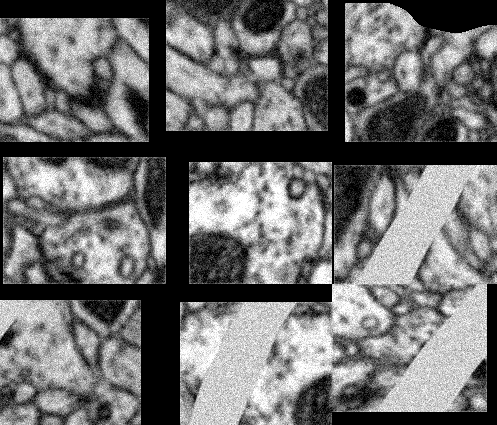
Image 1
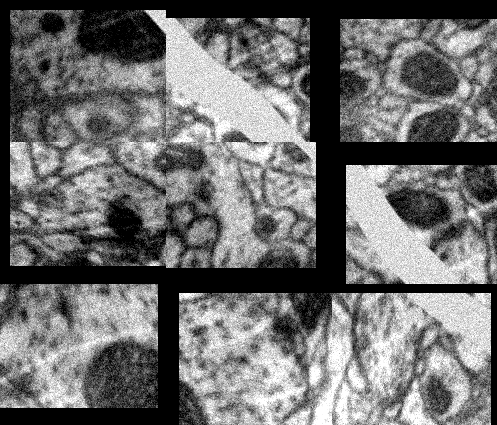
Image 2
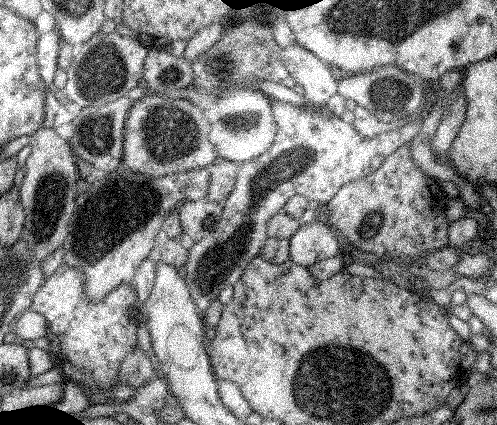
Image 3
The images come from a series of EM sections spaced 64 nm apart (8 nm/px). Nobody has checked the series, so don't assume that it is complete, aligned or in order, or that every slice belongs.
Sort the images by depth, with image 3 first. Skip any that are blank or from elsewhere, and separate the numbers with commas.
3, 2, 1

